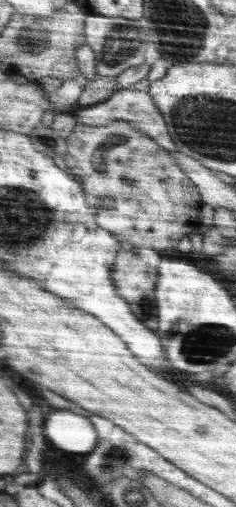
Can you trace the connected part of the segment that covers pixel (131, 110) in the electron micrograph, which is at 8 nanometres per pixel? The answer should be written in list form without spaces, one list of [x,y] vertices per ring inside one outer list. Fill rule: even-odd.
[[[119,89],[115,91],[109,99],[77,109],[77,122],[89,126],[107,125],[110,121],[125,120],[132,123],[132,126],[145,134],[147,137],[154,139],[161,147],[167,151],[178,151],[178,147],[170,135],[169,128],[163,119],[162,112],[155,107],[154,99],[148,91],[140,91],[136,89]],[[133,123],[136,123],[136,127]]]

